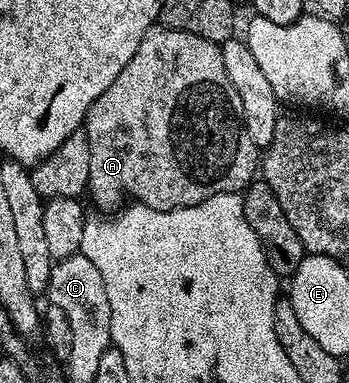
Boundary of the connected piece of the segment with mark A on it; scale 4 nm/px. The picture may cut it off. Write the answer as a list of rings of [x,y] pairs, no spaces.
[[[162,24],[153,25],[149,28],[149,32],[145,32],[141,45],[137,47],[137,52],[133,52],[133,60],[129,60],[129,64],[121,68],[117,80],[113,80],[113,84],[109,84],[109,88],[105,88],[105,92],[101,92],[97,100],[93,100],[87,113],[85,133],[89,140],[87,194],[103,209],[100,210],[103,212],[118,211],[128,200],[134,200],[154,210],[176,210],[182,206],[196,206],[199,202],[209,200],[209,196],[237,194],[251,185],[261,162],[260,147],[255,146],[253,140],[250,139],[249,132],[246,131],[241,98],[233,84],[230,83],[220,47],[201,36],[193,36],[193,32],[181,32]]]

